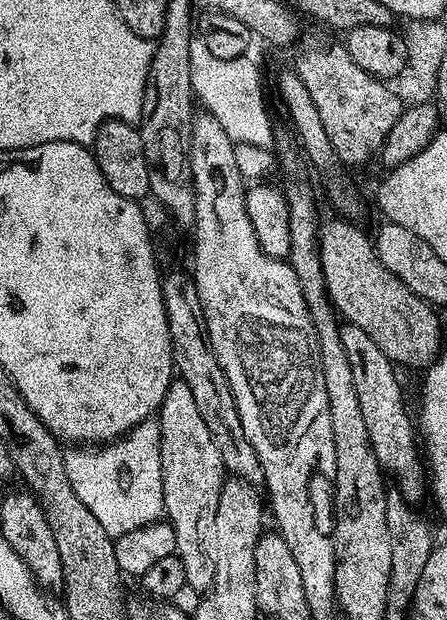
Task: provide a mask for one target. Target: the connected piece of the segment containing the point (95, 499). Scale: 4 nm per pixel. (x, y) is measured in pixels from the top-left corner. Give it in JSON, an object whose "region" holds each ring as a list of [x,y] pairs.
{"region":[[[157,419],[140,422],[125,436],[119,436],[109,444],[67,447],[64,452],[64,470],[68,474],[68,482],[72,482],[72,490],[76,490],[76,498],[80,498],[80,502],[84,502],[88,510],[92,510],[92,515],[112,538],[123,536],[132,530],[140,530],[140,526],[157,524],[163,519],[164,482],[160,462],[160,426]]]}

